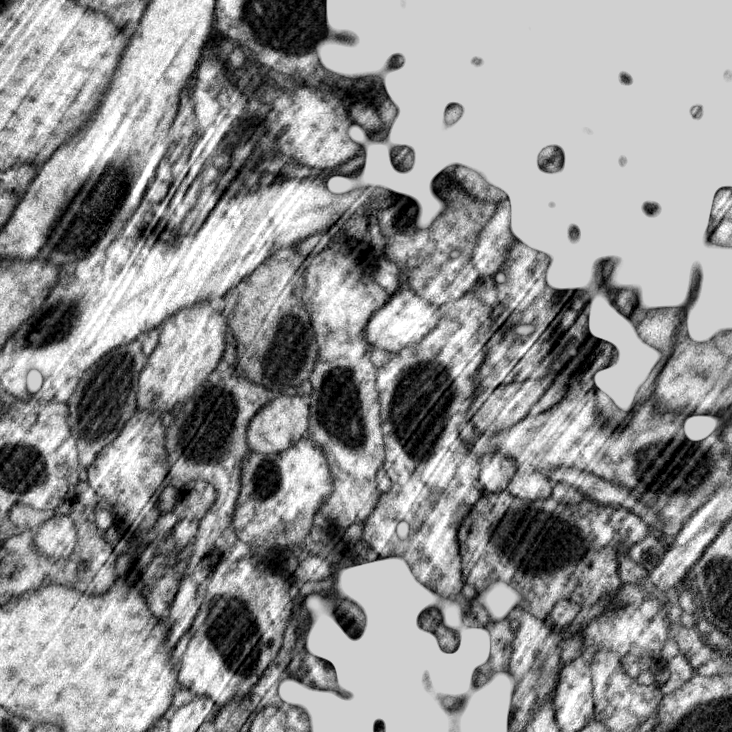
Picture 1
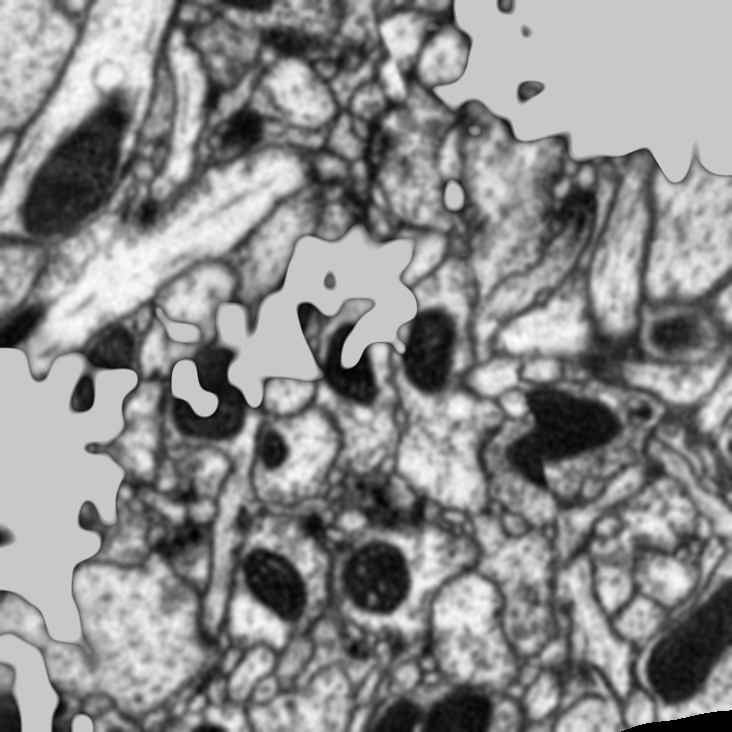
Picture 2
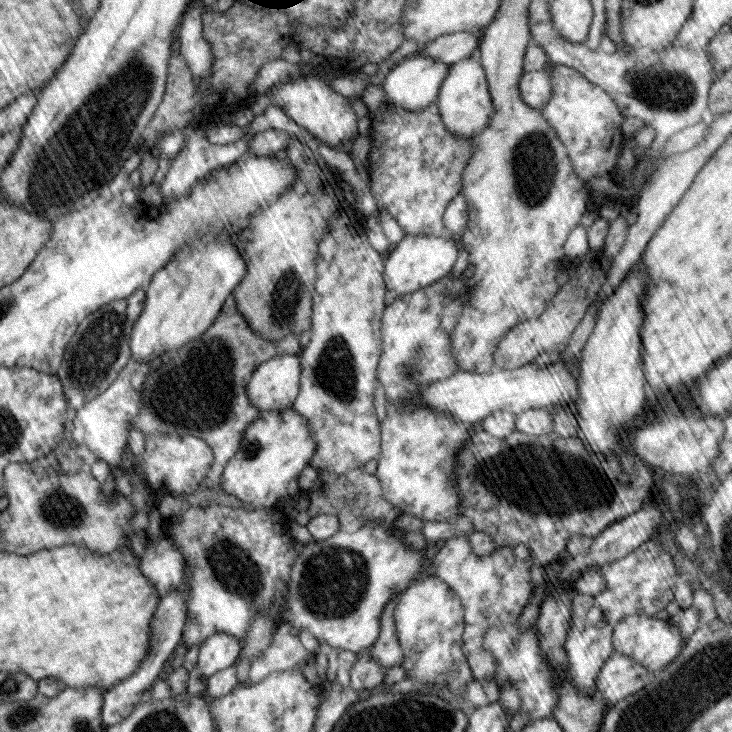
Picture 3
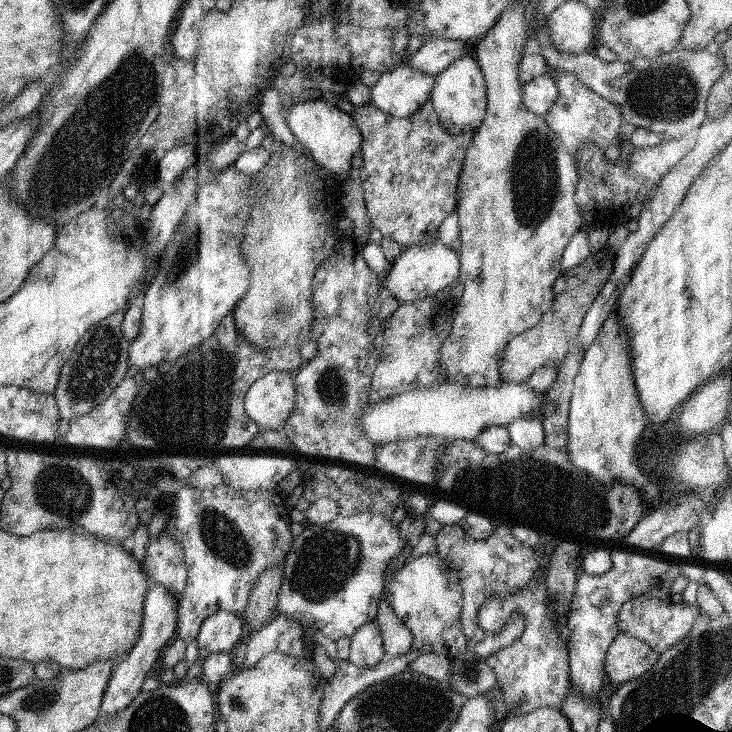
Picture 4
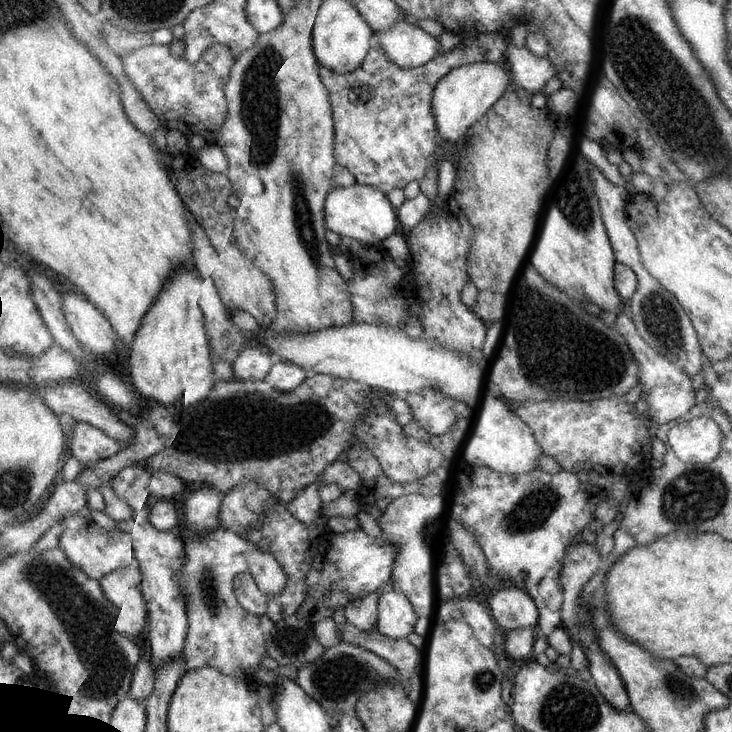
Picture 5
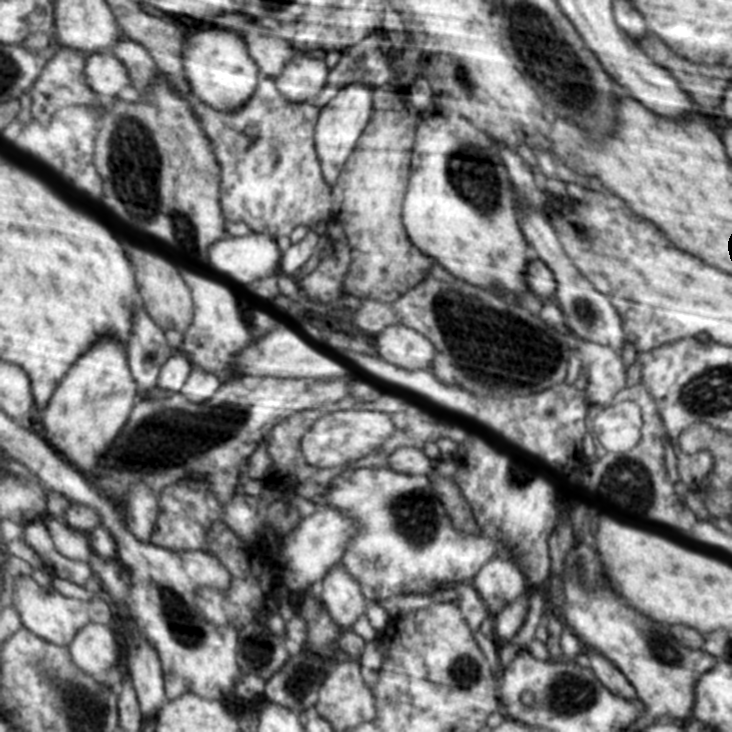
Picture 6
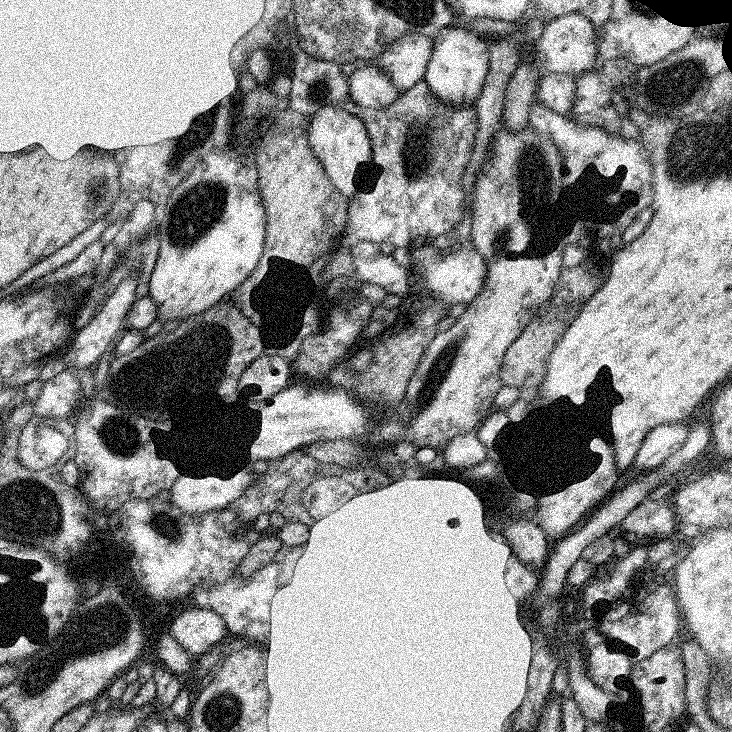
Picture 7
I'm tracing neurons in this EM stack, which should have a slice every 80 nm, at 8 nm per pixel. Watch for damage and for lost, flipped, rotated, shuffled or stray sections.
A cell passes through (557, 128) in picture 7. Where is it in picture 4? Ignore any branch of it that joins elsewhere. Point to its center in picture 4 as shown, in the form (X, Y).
(609, 195)

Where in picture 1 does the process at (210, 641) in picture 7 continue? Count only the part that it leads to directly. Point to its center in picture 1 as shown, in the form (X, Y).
(184, 723)

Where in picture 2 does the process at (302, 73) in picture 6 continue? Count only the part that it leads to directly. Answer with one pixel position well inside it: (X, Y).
(395, 41)

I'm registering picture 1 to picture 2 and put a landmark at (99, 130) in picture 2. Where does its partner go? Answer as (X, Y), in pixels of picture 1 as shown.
(121, 158)

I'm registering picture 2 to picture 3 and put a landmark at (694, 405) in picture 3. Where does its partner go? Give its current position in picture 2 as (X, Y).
(696, 338)

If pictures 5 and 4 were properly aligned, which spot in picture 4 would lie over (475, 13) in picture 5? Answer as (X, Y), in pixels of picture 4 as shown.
(330, 58)

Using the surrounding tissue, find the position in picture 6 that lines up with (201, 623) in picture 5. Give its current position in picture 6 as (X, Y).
(172, 648)

